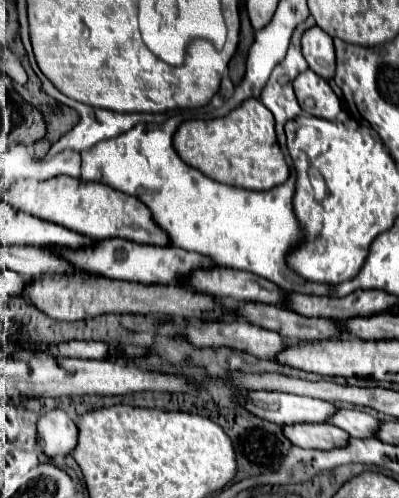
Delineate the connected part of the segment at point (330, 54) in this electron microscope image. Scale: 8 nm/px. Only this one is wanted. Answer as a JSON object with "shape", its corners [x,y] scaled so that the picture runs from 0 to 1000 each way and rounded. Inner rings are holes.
{"shape":[[[779,54],[759,66],[759,114],[774,139],[789,143],[815,163],[840,151],[840,94],[835,78],[799,54]]]}

